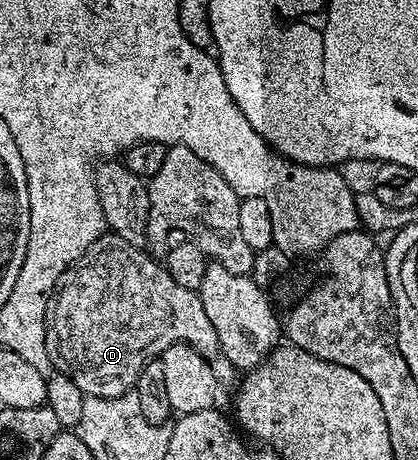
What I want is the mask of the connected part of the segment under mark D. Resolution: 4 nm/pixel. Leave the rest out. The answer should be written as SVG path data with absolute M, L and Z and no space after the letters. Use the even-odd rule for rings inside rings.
M106 232L88 246L74 265L68 266L67 272L62 274L45 301L46 354L53 369L59 374L70 376L85 397L120 397L135 387L146 363L163 357L166 348L180 342L192 346L207 360L219 387L235 387L240 372L222 352L214 324L207 317L199 293L175 283L163 263L158 264L142 251L140 246L130 244L117 234Z

